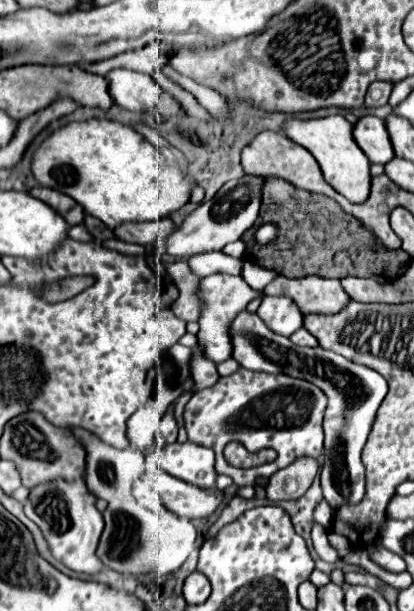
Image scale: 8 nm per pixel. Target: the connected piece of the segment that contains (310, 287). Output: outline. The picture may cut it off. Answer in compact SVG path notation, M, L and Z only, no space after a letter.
M278 275L274 281L270 281L264 291L264 295L284 295L290 297L298 309L306 313L336 313L344 303L350 301L350 297L344 293L340 283L336 279L324 279L316 275L308 275L299 279L289 279Z

